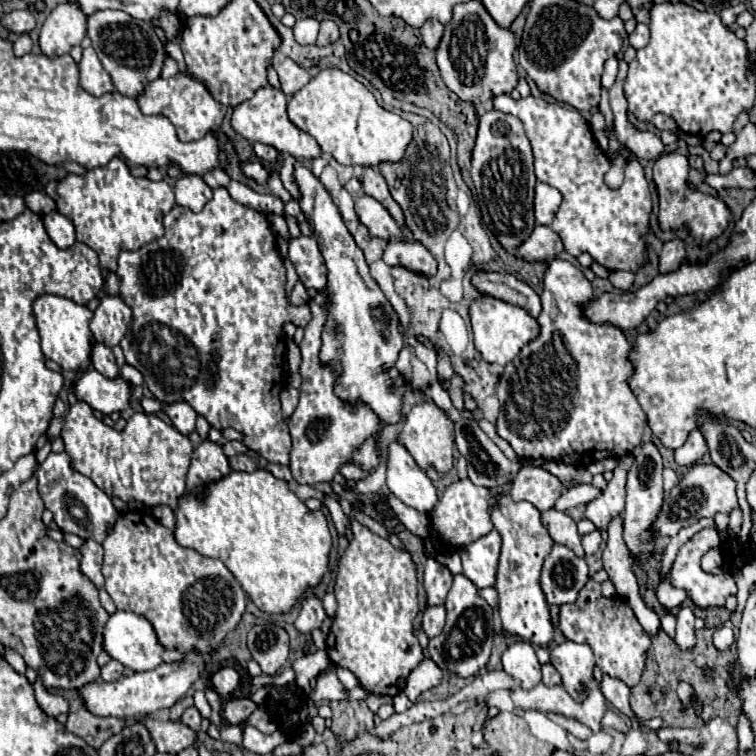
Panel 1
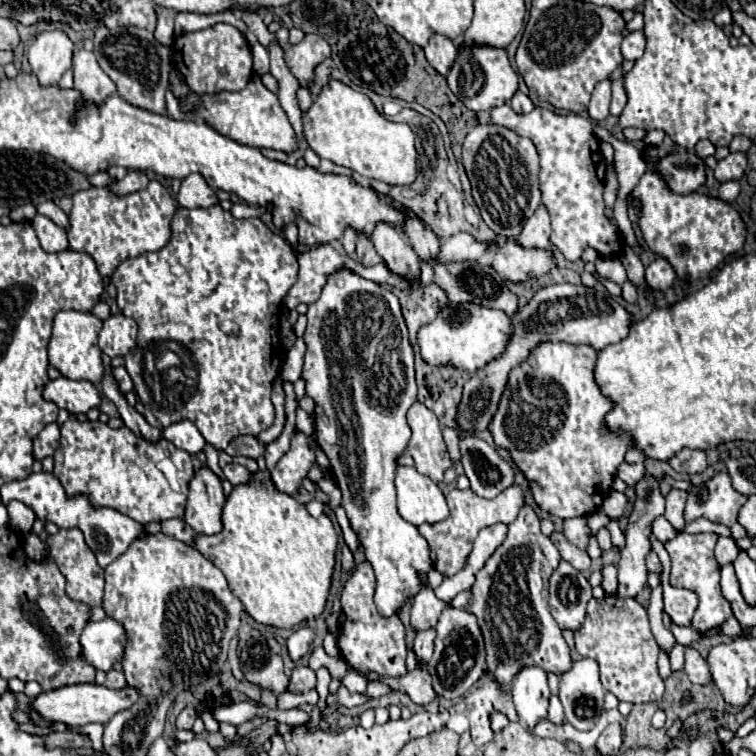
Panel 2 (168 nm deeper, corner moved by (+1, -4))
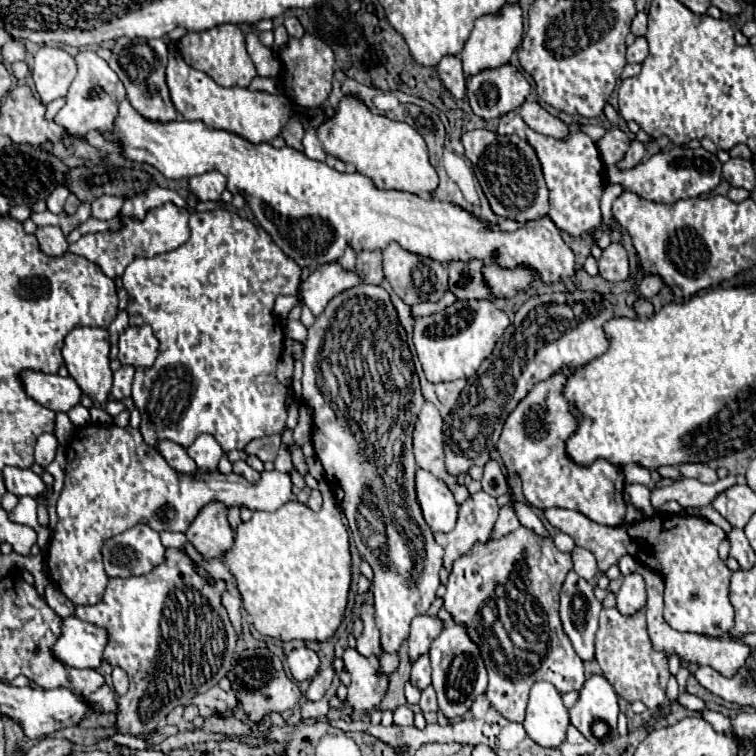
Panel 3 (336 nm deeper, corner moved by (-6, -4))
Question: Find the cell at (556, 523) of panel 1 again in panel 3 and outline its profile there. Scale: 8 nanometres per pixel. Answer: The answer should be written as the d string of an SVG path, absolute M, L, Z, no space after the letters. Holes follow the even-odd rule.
M575 547L571 551L571 555L573 555L573 569L575 569L575 573L585 577L587 581L591 581L597 575L597 571L599 571L593 553L583 549L583 547Z

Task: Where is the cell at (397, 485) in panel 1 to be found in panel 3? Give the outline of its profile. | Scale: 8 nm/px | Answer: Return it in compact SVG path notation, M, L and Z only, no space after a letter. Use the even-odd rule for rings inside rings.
M417 469L415 489L417 489L417 503L421 505L423 517L431 527L431 531L449 533L455 527L459 505L453 499L447 485L437 477L433 477L429 471Z

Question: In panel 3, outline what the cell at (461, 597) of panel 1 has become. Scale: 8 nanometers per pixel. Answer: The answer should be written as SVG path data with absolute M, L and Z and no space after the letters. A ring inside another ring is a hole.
M447 625L441 635L431 643L429 649L431 655L431 667L433 667L433 687L437 691L439 709L445 713L445 717L455 719L461 717L477 695L485 693L487 689L487 671L483 657L477 649L477 643L469 637L465 625Z

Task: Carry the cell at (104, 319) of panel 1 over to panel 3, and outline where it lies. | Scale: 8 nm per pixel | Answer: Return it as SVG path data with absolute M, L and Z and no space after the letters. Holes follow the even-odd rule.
M149 325L141 327L127 327L119 335L119 355L117 359L121 365L133 367L149 367L157 359L159 341L153 335Z

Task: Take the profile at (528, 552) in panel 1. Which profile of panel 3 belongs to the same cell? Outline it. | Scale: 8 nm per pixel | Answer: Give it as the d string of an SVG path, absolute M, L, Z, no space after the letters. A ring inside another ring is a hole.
M523 525L499 541L489 539L485 545L475 545L469 555L463 555L453 563L447 593L443 597L445 609L453 615L453 621L467 625L471 639L479 645L489 673L489 687L485 695L489 703L509 721L523 723L529 689L535 681L553 683L561 695L567 691L579 691L585 681L583 661L581 657L577 657L569 637L561 633L559 621L559 589L571 569L573 563L569 553L559 551L551 537L541 537L533 529L527 529ZM513 635L519 635L521 639L513 641ZM513 643L521 645L521 651L513 649Z

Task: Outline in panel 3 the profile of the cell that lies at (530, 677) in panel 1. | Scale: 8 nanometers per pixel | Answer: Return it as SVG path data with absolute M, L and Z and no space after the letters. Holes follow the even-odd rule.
M537 681L531 687L523 725L527 735L541 747L559 747L565 741L569 713L551 683Z

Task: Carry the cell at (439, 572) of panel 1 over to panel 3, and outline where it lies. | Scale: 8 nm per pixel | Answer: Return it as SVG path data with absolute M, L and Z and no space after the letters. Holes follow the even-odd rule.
M417 615L411 623L411 633L409 633L409 657L415 661L419 655L429 651L429 645L433 639L441 633L443 621L439 617L429 617L429 615Z

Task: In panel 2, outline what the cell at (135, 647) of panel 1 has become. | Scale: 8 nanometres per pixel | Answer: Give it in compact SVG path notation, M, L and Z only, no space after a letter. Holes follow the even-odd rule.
M106 617L98 623L88 623L82 633L80 633L80 651L82 651L82 659L86 663L90 663L94 669L100 671L108 671L112 669L116 663L122 661L122 641L126 641L126 633L122 629L122 625L118 625L114 619Z

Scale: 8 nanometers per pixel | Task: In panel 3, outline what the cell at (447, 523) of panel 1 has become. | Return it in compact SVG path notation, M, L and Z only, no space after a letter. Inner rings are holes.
M485 491L471 493L465 503L459 507L459 519L451 533L435 533L435 541L445 549L441 583L447 583L453 561L463 557L473 549L475 543L485 543L491 537L493 525L497 521L499 505L495 497L489 497Z

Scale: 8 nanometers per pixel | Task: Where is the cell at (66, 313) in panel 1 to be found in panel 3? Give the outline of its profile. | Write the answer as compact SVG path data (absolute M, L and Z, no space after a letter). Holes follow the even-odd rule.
M75 327L67 337L63 345L63 359L69 375L79 383L79 387L89 395L95 403L105 403L111 391L113 373L109 367L109 347L111 339L107 329L103 327Z

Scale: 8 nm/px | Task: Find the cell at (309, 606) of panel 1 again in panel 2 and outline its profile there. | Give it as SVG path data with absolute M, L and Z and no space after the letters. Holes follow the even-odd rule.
M300 627L298 631L294 631L288 639L288 655L294 663L298 663L302 657L306 657L310 653L314 641L314 631L310 627Z

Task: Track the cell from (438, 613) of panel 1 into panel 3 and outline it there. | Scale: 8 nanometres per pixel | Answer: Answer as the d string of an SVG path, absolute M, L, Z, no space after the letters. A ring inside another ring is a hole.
M429 653L421 655L411 669L411 681L419 687L425 689L427 685L431 685L431 669L429 669Z

